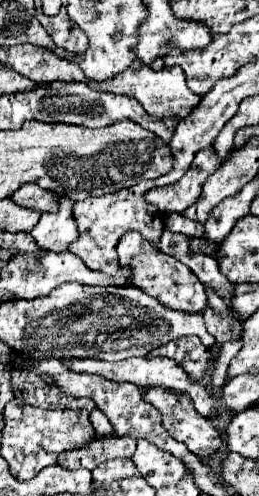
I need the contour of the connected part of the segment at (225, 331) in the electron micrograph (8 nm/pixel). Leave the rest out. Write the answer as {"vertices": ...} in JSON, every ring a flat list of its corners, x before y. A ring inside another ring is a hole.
{"vertices":[[208,291,208,307,202,311,204,323,210,335,216,337,218,345,224,345,226,341,236,341,240,337,240,321,234,319,230,313,230,307,214,295,214,291]]}

